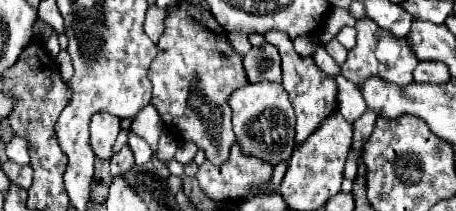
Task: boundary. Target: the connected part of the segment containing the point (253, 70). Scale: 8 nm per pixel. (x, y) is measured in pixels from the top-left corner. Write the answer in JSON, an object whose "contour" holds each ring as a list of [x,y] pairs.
{"contour":[[[263,43],[261,47],[253,47],[243,57],[243,61],[249,83],[259,83],[259,81],[281,83],[281,59],[273,45]]]}

